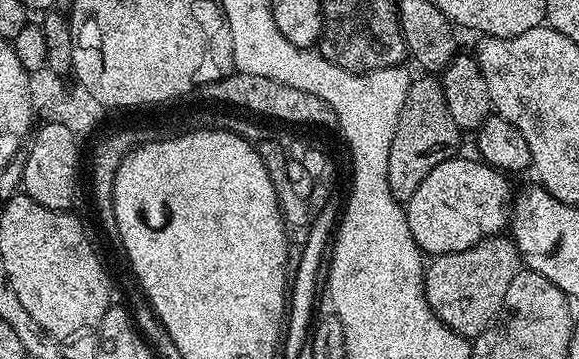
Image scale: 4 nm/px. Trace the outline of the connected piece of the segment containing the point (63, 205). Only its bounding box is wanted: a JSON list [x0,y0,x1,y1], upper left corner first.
[21,121,81,212]

